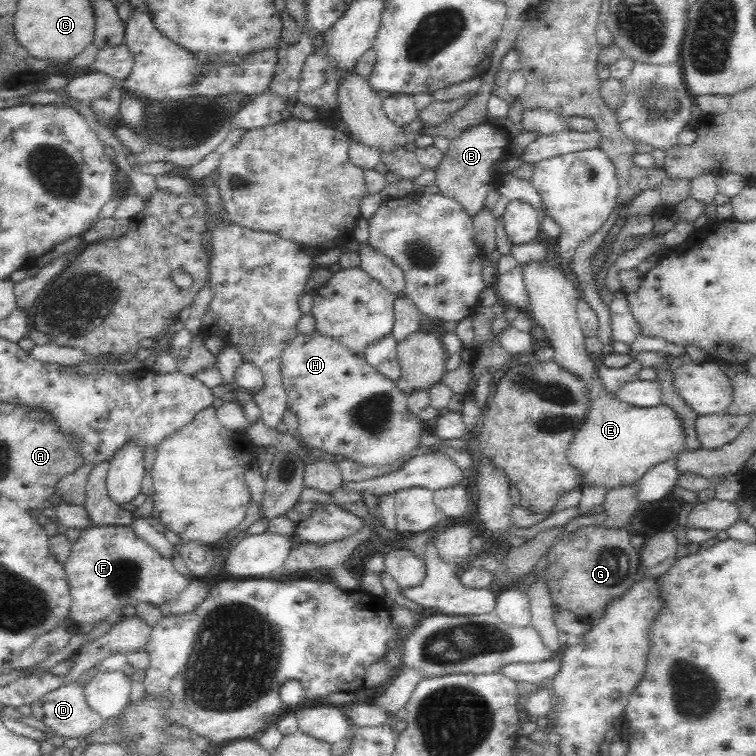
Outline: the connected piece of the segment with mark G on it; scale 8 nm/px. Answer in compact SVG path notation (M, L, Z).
M604 525L580 527L568 534L566 538L562 538L560 542L552 545L543 558L547 559L548 565L554 561L562 561L562 565L566 565L566 574L562 580L548 582L547 589L555 606L573 612L587 622L593 620L594 624L600 622L612 600L618 600L620 596L624 596L640 580L638 578L640 552L634 546L630 546L630 532L628 530L619 530L619 528L618 530L610 530Z

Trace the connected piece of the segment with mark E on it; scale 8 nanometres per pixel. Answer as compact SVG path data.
M537 262L524 263L524 281L529 293L529 312L533 318L534 325L543 329L544 335L548 336L551 348L554 349L553 360L562 368L572 373L583 384L585 398L587 398L587 409L585 410L584 422L576 429L573 437L565 450L565 462L577 472L577 488L588 488L588 486L599 486L602 490L614 490L628 486L637 478L640 478L651 466L660 461L670 458L672 455L680 454L684 446L684 433L681 432L682 425L676 419L672 409L660 404L652 408L632 406L620 400L617 393L610 391L606 383L602 381L600 364L596 357L592 356L585 347L585 336L577 315L577 288L573 279L562 268L550 264L538 264Z

